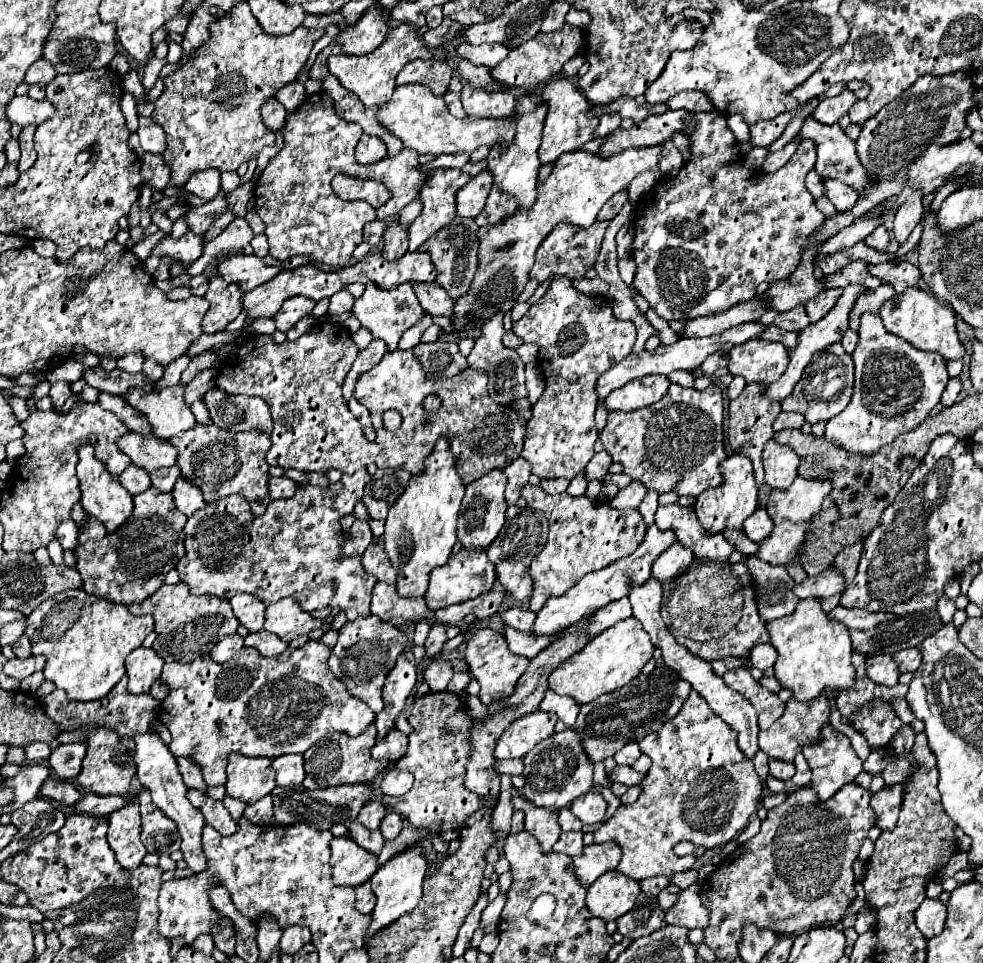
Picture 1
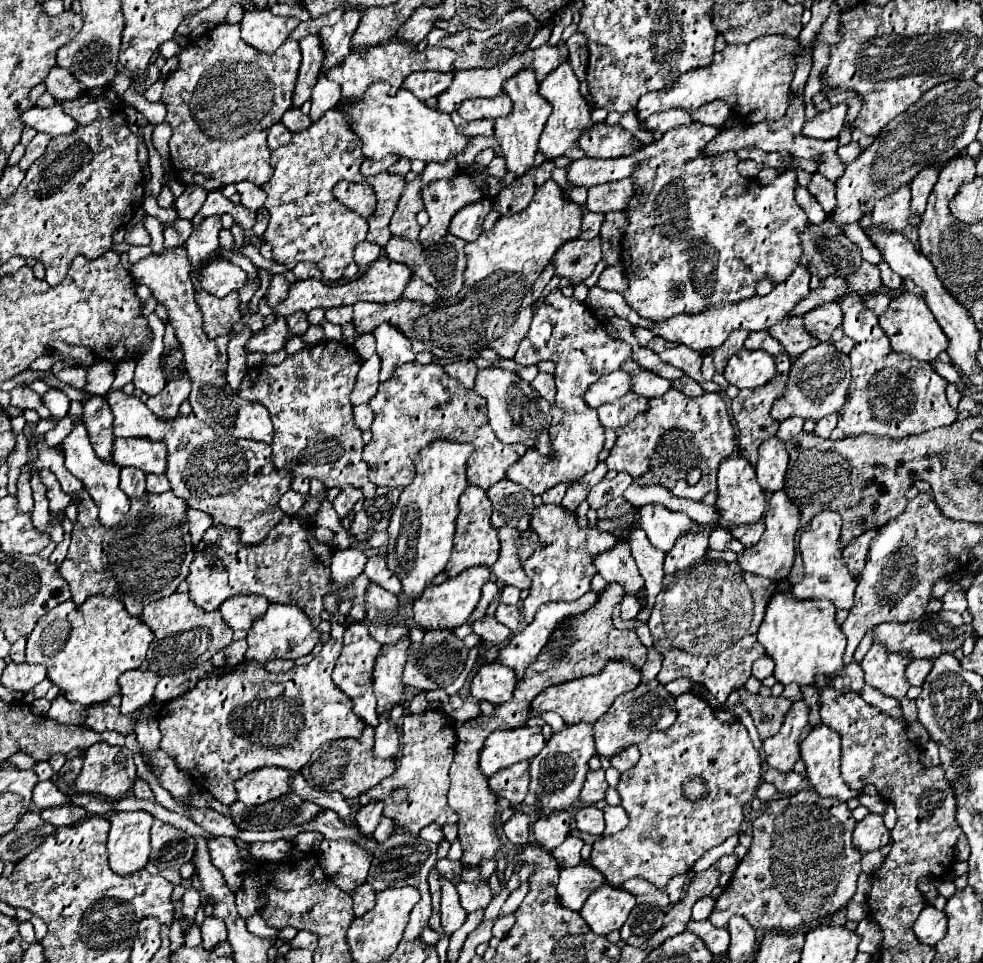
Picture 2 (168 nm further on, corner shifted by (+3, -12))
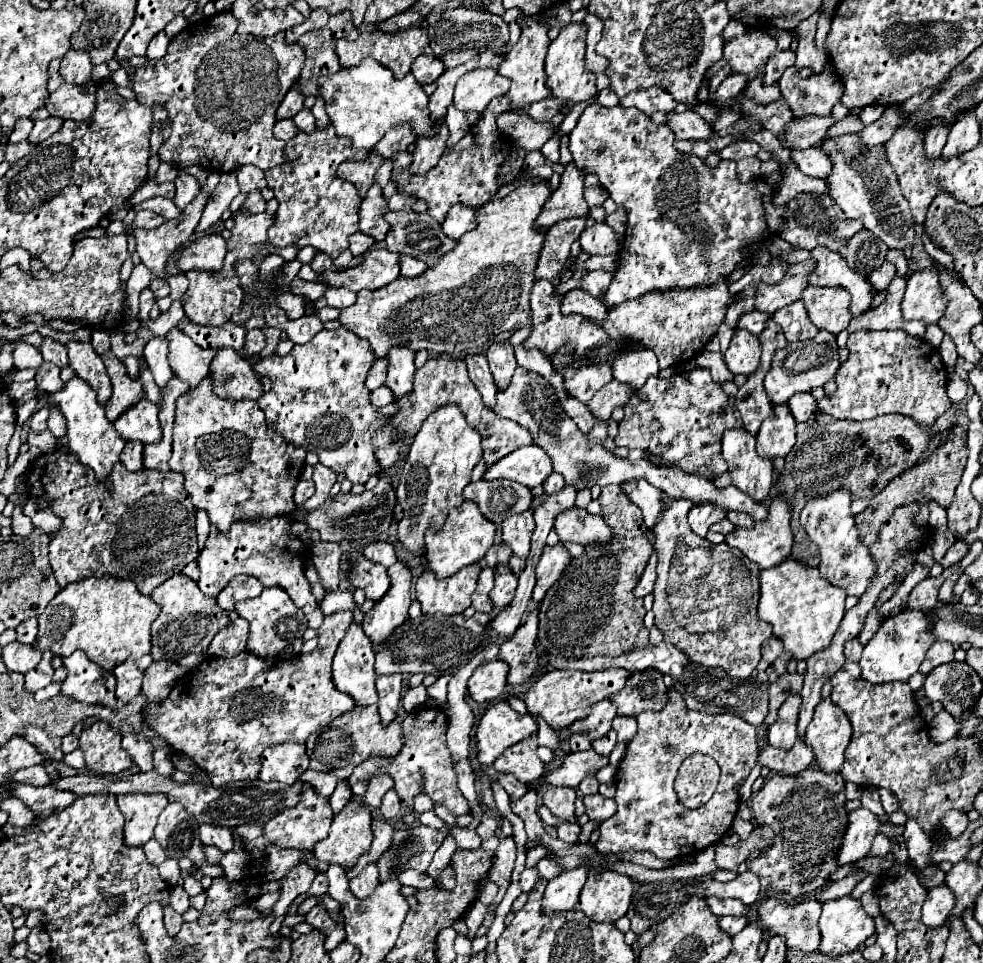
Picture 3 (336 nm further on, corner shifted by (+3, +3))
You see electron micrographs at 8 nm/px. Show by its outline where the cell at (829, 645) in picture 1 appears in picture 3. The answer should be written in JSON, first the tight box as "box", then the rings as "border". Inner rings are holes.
{"box":[758,558,846,660],"border":[[[794,558],[782,564],[762,570],[760,574],[760,604],[758,618],[772,624],[772,632],[784,644],[784,652],[794,660],[806,660],[808,656],[822,652],[830,646],[842,616],[844,616],[846,592],[832,586],[812,566],[806,566]]]}

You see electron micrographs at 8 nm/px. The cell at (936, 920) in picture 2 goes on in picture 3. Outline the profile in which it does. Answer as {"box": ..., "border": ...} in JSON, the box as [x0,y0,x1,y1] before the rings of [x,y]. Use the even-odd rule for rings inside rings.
{"box":[922,884,954,928],"border":[[[942,884],[942,886],[936,886],[936,888],[930,888],[928,890],[928,898],[922,906],[922,922],[928,926],[928,928],[938,928],[942,926],[952,908],[954,908],[954,894]]]}

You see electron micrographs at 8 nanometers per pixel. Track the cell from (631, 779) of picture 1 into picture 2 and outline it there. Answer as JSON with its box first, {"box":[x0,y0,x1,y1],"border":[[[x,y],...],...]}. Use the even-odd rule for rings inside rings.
{"box":[580,769,608,805],"border":[[[598,769],[598,771],[588,771],[588,773],[586,773],[584,787],[582,787],[580,801],[592,805],[592,803],[604,799],[606,789],[608,789],[608,783],[606,783],[606,779],[604,779],[604,771],[602,771],[602,769]]]}

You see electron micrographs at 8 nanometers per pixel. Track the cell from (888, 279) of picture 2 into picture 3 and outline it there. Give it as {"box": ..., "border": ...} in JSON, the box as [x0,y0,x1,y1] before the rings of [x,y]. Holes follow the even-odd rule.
{"box":[846,274,926,336],"border":[[[894,274],[892,282],[887,288],[887,297],[878,307],[868,310],[864,314],[853,317],[846,331],[851,334],[858,330],[896,330],[904,328],[906,332],[912,332],[914,336],[924,336],[926,326],[922,322],[904,322],[900,312],[900,300],[904,292],[906,278]]]}

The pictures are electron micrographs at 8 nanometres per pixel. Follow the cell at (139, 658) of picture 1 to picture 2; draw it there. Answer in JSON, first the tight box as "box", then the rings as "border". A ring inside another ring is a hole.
{"box":[118,669,160,715],"border":[[[140,669],[126,671],[118,679],[120,695],[122,695],[122,705],[120,705],[122,715],[134,713],[138,707],[150,703],[158,679],[160,677],[156,673],[152,673],[152,671],[140,671]]]}

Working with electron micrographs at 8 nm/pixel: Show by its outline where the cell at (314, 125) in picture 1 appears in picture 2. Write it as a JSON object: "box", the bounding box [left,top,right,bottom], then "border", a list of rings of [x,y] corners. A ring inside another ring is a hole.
{"box":[262,109,406,281],"border":[[[332,109],[318,123],[312,123],[308,129],[294,133],[292,141],[272,153],[274,175],[270,183],[262,189],[266,191],[264,207],[270,211],[270,223],[264,233],[266,241],[272,245],[274,261],[294,269],[300,261],[314,261],[326,281],[342,279],[344,269],[352,263],[354,247],[360,241],[370,241],[384,247],[390,241],[390,219],[396,211],[396,203],[406,187],[402,175],[378,173],[374,177],[364,177],[360,173],[362,155],[360,149],[350,151],[350,143],[356,137],[350,127],[346,127],[342,115]],[[348,179],[354,183],[368,183],[376,191],[376,213],[362,219],[358,213],[350,211],[346,205],[338,203],[332,195],[332,187]],[[370,227],[370,229],[368,229]],[[368,231],[368,237],[366,237]]]}

